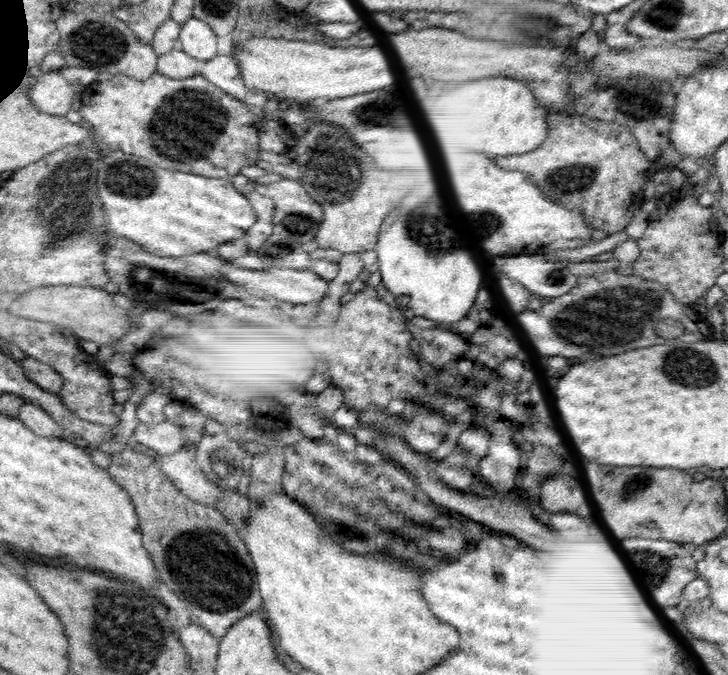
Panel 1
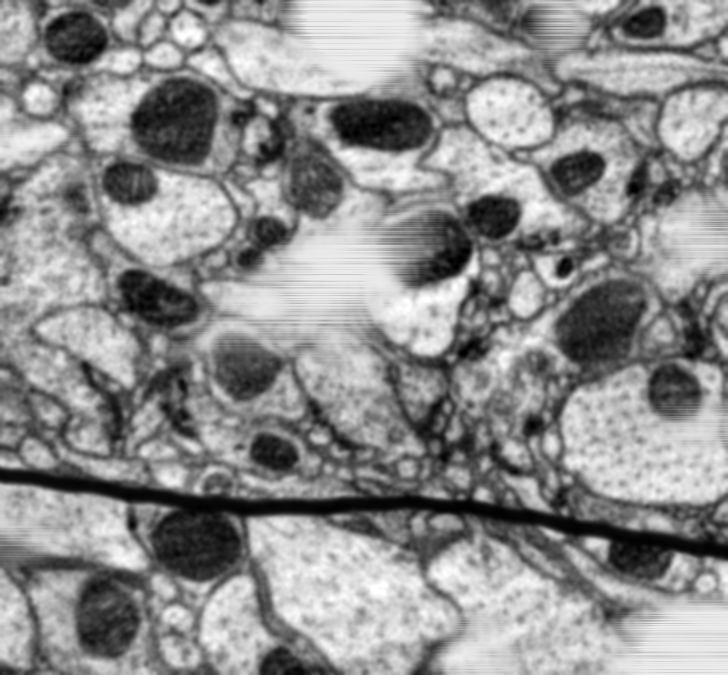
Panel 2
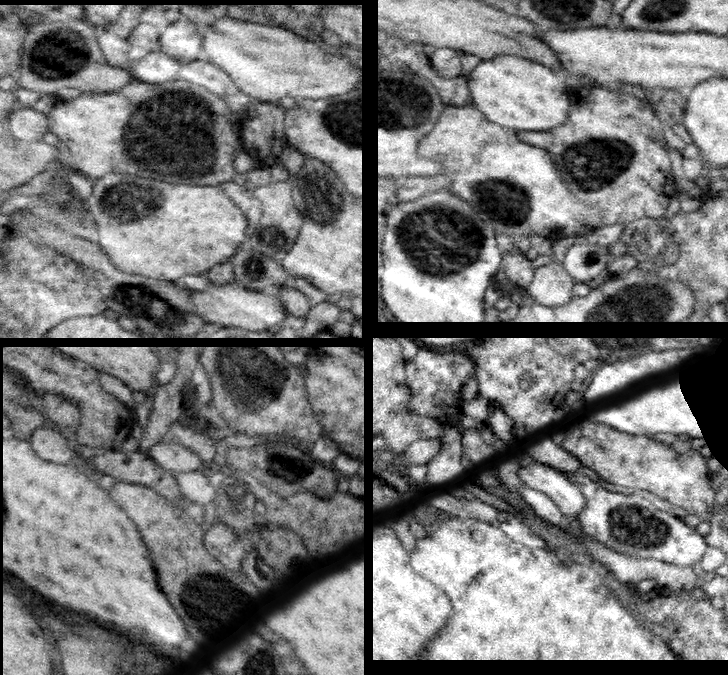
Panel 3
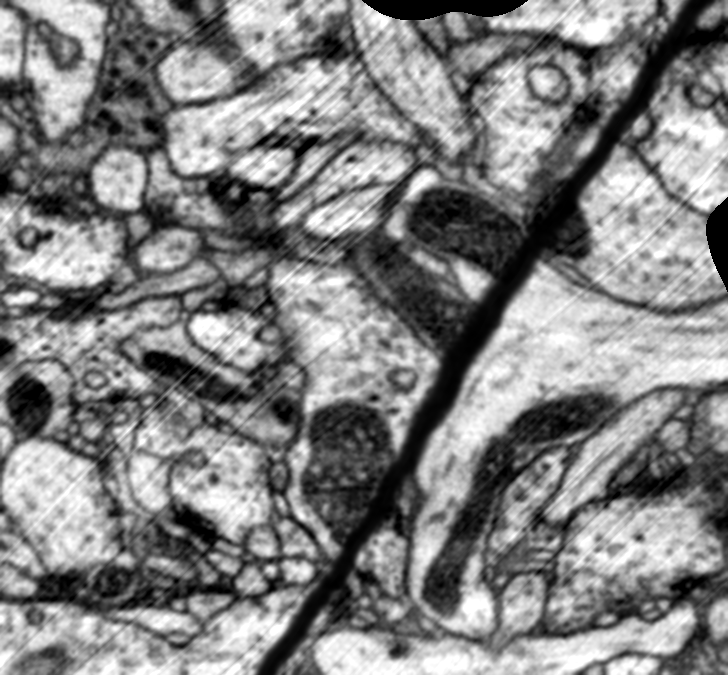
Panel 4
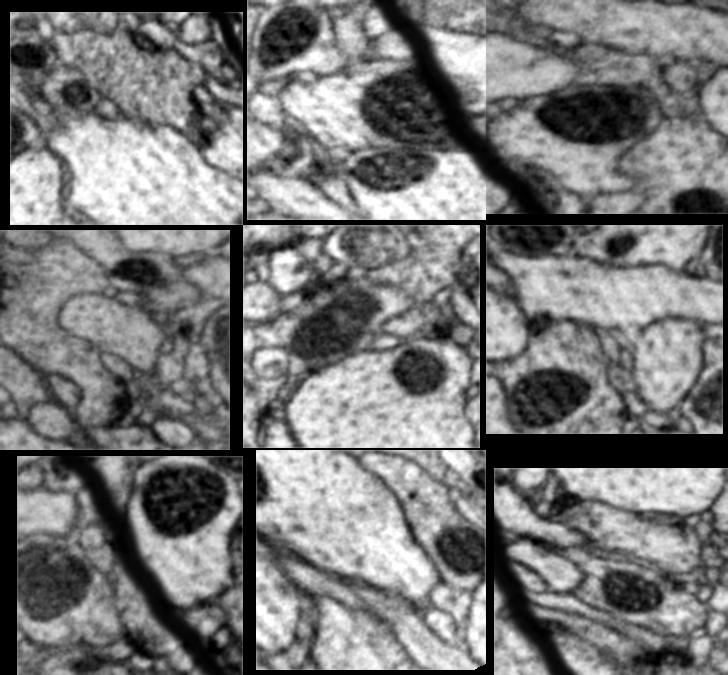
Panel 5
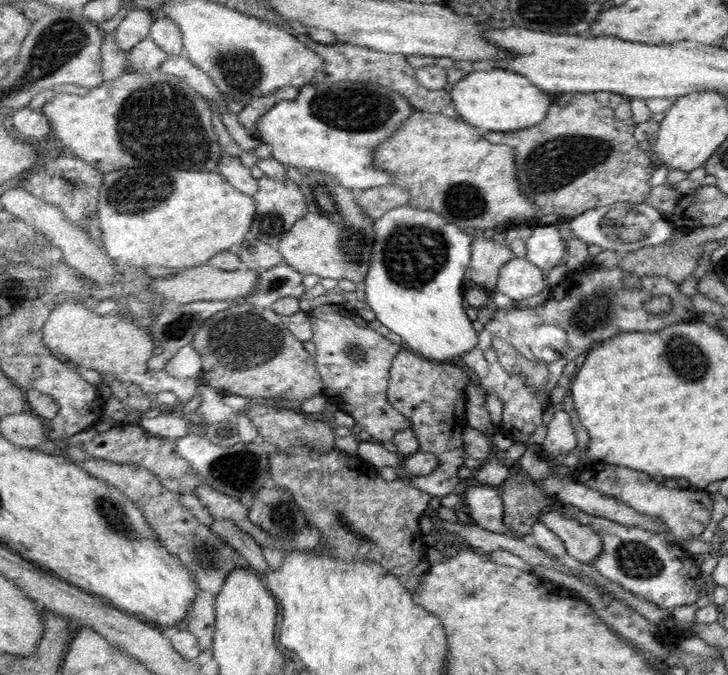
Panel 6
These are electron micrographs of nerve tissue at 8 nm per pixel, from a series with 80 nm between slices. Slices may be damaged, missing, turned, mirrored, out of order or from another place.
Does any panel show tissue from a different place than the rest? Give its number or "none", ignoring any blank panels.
4

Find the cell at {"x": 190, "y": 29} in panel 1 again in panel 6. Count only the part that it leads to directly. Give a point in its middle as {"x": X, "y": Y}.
{"x": 165, "y": 33}

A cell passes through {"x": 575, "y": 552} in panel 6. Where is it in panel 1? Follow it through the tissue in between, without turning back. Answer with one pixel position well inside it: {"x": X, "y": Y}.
{"x": 561, "y": 494}

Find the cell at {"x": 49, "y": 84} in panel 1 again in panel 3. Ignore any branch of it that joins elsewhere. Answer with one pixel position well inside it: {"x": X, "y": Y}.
{"x": 26, "y": 122}

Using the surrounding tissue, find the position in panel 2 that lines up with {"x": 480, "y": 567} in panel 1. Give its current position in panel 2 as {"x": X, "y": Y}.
{"x": 471, "y": 548}

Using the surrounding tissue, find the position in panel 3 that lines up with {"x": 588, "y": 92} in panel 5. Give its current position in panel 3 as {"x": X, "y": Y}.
{"x": 354, "y": 100}

